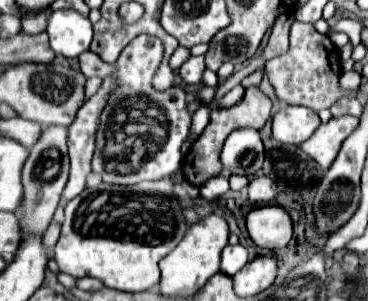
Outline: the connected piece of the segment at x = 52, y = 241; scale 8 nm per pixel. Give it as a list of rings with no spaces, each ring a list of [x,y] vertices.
[[[54,221],[51,222],[47,231],[43,237],[43,244],[45,244],[45,249],[47,250],[47,254],[49,254],[49,258],[53,257],[54,246],[57,243],[57,240],[60,236],[61,226],[57,225]]]

